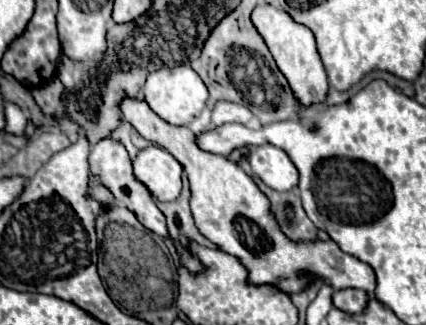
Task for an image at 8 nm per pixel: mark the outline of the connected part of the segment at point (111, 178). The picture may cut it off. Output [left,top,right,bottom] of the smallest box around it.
[89,138,167,236]

